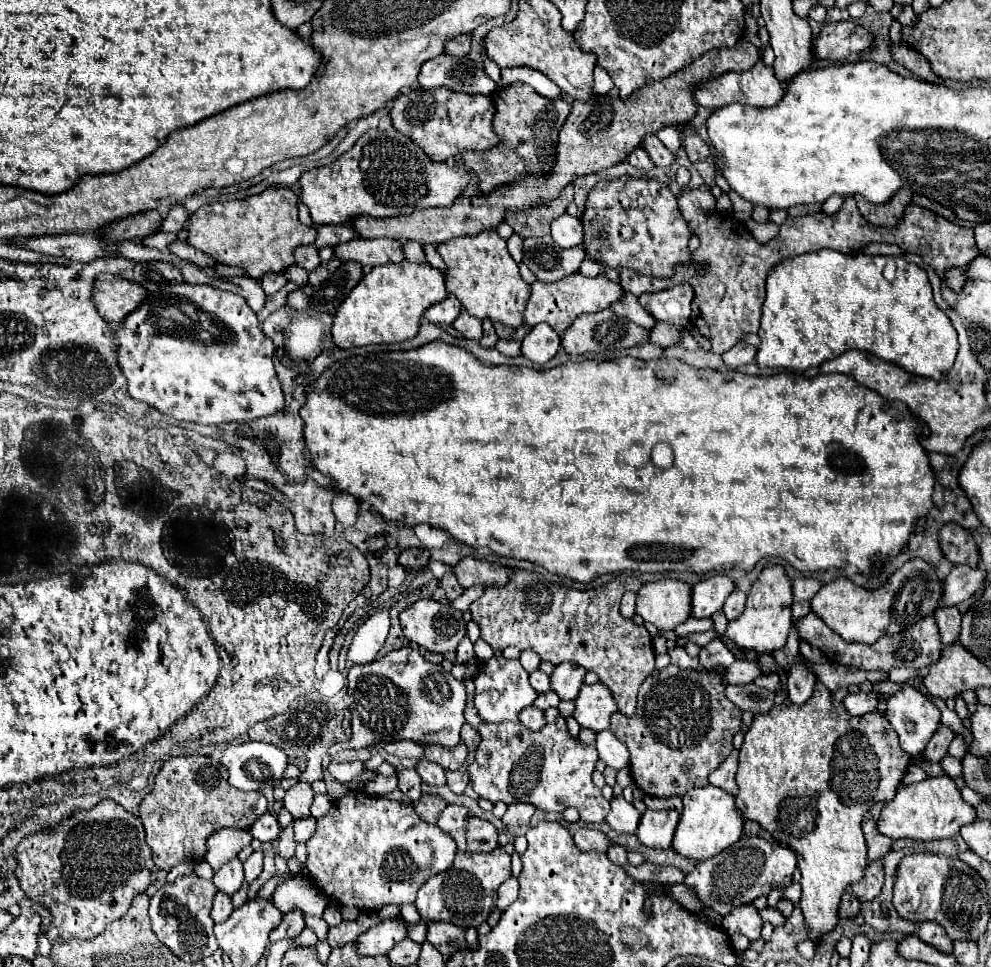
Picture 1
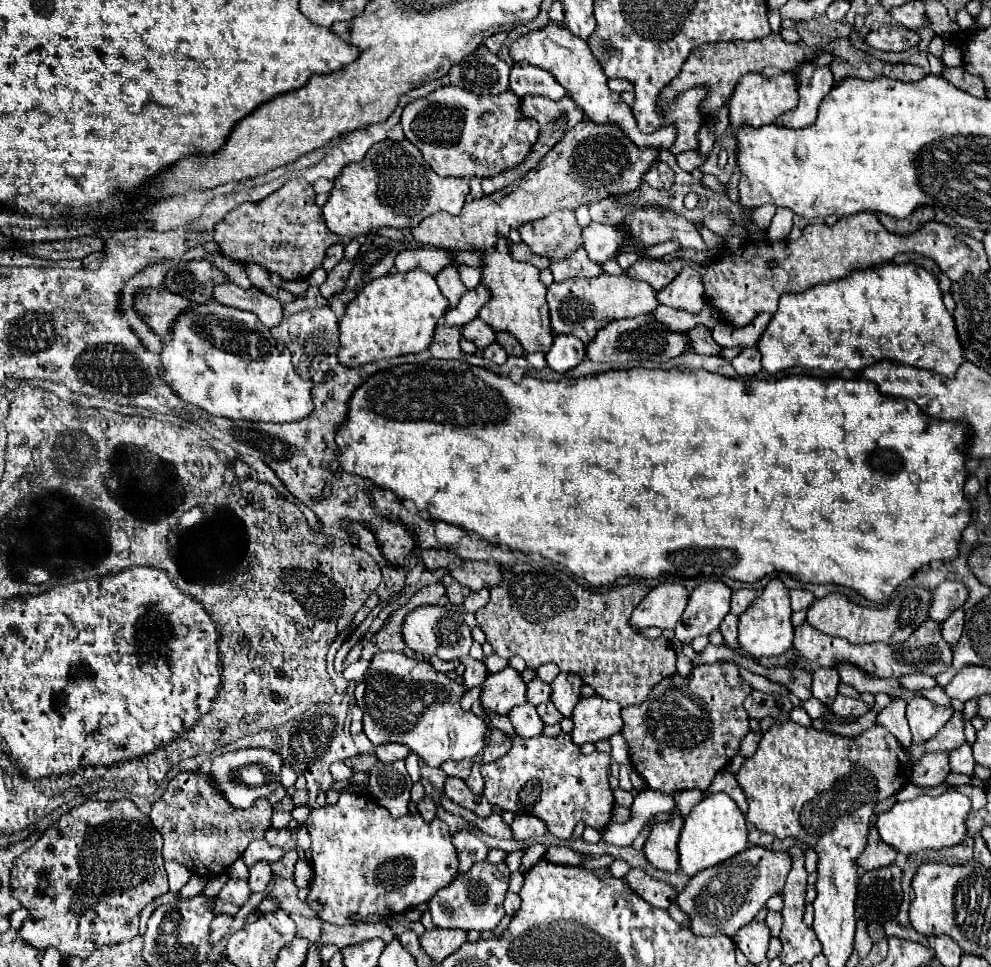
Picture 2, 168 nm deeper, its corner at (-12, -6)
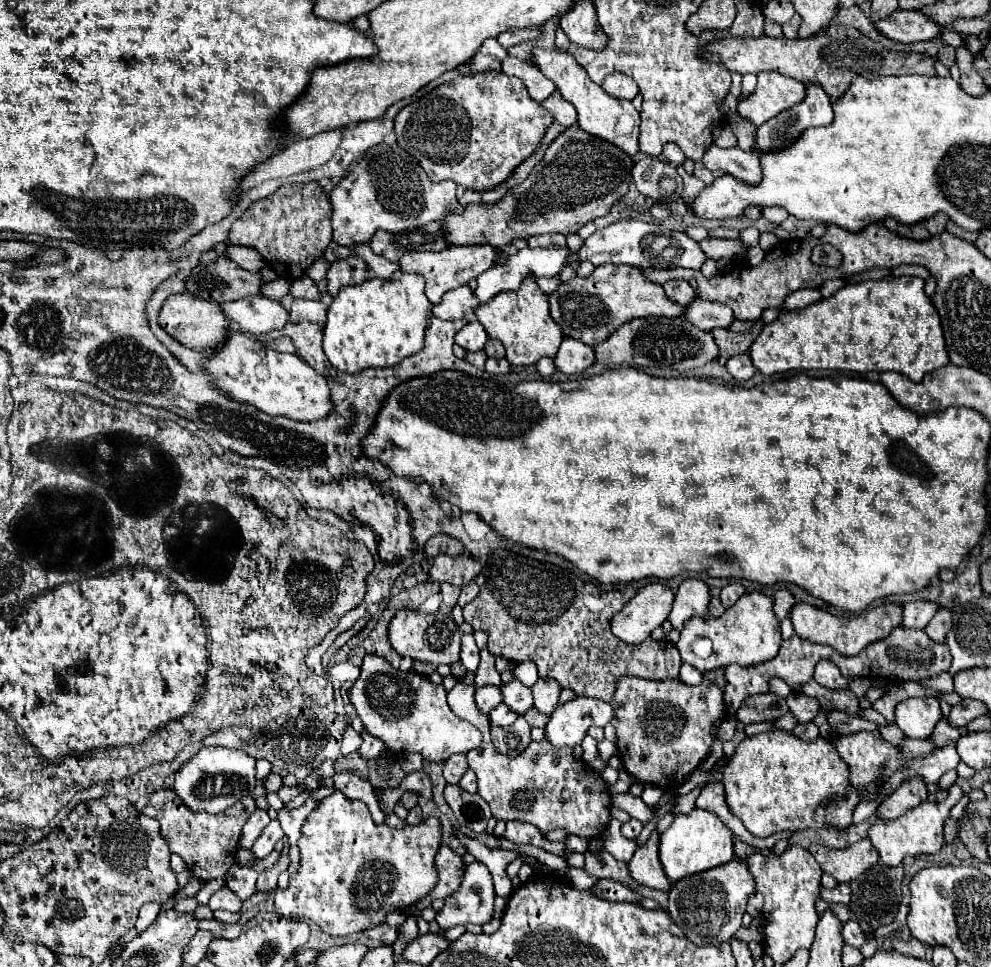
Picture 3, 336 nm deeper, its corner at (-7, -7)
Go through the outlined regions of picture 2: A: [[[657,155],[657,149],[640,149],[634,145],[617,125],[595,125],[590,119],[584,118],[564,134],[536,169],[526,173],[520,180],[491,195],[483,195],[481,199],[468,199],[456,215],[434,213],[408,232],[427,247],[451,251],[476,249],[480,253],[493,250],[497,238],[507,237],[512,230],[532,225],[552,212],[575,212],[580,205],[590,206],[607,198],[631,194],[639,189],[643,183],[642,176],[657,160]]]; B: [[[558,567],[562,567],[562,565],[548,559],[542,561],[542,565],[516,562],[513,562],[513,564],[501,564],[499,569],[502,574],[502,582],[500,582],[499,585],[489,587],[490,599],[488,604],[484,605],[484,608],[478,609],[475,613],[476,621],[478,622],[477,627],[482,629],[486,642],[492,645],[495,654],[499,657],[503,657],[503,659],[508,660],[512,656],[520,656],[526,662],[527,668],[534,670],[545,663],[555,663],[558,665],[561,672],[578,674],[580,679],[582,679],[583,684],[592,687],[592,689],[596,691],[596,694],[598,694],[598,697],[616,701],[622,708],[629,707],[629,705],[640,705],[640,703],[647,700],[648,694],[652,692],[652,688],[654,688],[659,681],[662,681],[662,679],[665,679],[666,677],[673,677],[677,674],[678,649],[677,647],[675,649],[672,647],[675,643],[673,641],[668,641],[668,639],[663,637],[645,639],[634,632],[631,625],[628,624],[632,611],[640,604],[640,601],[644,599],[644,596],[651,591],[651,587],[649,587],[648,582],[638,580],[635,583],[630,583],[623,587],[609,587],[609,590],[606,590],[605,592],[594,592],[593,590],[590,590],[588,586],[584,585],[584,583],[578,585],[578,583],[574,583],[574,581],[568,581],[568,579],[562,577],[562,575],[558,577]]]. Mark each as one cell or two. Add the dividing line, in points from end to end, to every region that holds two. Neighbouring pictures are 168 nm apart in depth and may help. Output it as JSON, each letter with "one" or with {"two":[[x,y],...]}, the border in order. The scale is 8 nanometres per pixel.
{"A":"one","B":"one"}

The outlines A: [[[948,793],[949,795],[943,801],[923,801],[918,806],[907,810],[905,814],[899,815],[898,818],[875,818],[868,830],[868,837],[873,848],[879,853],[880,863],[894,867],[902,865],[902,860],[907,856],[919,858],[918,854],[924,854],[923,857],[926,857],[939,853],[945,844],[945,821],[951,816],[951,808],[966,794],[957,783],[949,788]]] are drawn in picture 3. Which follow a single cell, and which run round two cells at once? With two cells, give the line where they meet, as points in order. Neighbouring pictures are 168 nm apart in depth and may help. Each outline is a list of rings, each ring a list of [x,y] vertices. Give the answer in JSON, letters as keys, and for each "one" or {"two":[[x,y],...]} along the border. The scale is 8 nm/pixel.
{"A":"one"}

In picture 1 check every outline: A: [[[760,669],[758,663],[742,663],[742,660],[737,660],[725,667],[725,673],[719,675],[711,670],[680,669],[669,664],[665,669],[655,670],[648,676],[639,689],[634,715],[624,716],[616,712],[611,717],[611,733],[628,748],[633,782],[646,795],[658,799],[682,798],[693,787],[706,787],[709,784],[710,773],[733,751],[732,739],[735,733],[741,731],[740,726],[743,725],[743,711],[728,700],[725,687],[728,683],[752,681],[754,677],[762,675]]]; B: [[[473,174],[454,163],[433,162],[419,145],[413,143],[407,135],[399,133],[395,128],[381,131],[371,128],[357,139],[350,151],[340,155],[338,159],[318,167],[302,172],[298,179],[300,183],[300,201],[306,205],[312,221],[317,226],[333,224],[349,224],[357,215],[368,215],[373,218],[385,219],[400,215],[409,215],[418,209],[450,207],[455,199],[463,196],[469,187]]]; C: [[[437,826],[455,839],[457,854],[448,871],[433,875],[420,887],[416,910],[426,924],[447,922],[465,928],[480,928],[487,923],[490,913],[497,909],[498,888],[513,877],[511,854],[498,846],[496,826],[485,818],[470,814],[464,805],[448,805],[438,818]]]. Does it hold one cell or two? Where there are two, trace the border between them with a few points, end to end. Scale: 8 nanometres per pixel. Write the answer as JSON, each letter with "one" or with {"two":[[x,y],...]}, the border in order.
{"A":"one","B":"one","C":{"two":[[497,846],[487,851],[457,851]]}}

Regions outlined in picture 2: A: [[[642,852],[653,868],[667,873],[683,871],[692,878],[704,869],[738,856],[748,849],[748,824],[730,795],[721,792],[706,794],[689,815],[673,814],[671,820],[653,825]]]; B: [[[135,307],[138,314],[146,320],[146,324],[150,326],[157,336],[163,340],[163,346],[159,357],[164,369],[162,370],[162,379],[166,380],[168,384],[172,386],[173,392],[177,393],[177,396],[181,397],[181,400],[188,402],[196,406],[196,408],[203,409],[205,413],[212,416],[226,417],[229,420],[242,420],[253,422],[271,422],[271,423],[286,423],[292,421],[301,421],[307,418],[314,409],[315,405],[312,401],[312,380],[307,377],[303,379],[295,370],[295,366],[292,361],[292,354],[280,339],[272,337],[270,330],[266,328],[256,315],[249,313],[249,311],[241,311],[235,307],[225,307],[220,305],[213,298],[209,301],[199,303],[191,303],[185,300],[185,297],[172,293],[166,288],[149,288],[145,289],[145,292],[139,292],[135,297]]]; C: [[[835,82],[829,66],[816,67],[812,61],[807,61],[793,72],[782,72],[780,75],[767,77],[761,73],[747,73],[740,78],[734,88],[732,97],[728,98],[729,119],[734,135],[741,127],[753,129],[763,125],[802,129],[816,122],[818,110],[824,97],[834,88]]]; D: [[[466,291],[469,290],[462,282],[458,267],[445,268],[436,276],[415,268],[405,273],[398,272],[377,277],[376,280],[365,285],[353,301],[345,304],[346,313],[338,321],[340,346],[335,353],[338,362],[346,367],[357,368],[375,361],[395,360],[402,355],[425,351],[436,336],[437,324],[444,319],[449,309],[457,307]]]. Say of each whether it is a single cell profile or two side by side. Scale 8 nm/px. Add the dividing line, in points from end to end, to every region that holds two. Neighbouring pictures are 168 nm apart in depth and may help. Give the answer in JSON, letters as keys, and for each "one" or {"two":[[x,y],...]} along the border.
{"A":{"two":[[683,816],[683,824],[676,841],[679,869]]},"B":{"two":[[192,303],[190,308],[175,320],[170,334],[163,340]]},"C":{"two":[[792,73],[798,82],[798,102],[793,109],[784,112],[776,123]]},"D":{"two":[[435,276],[439,291],[447,300],[449,308]]}}

